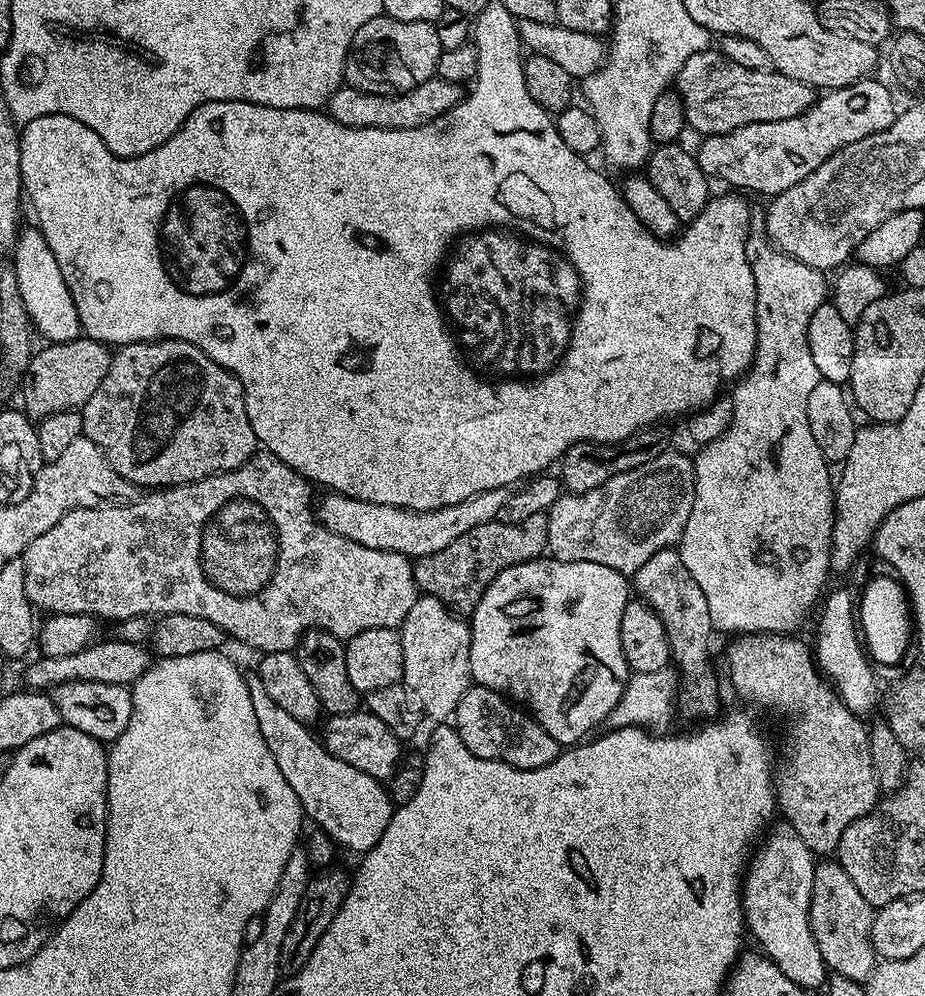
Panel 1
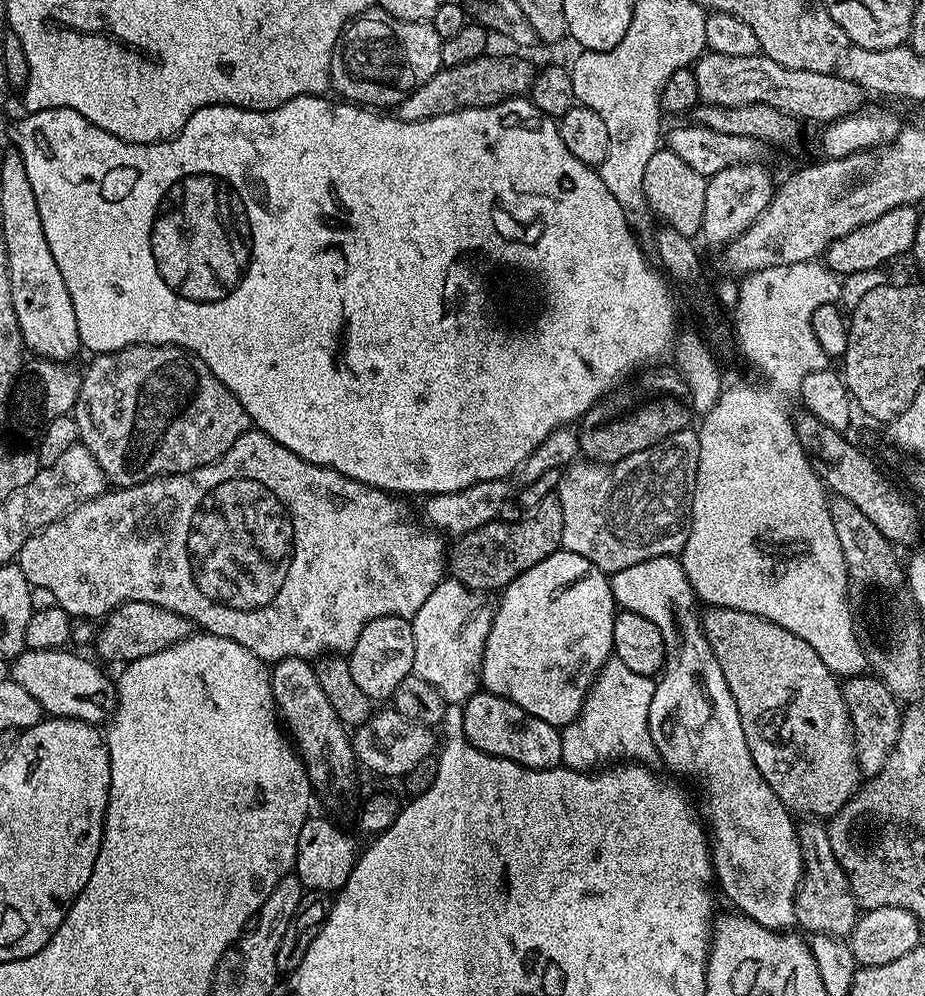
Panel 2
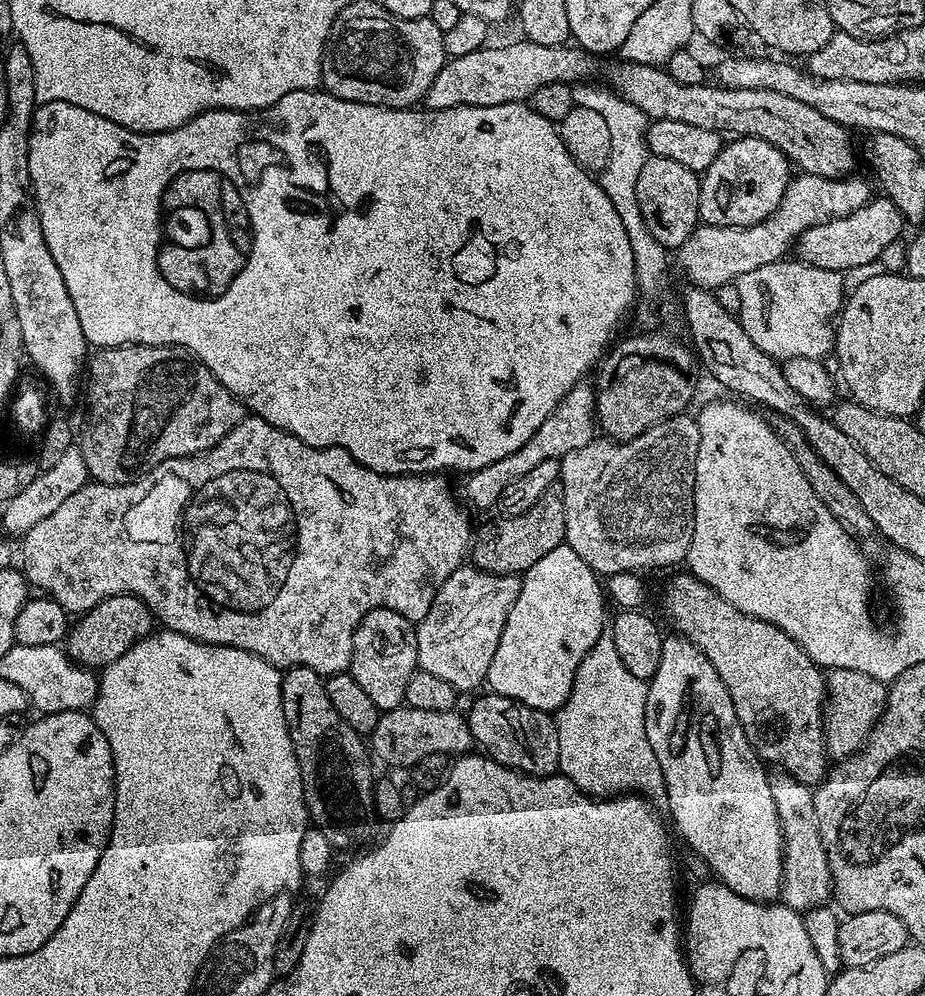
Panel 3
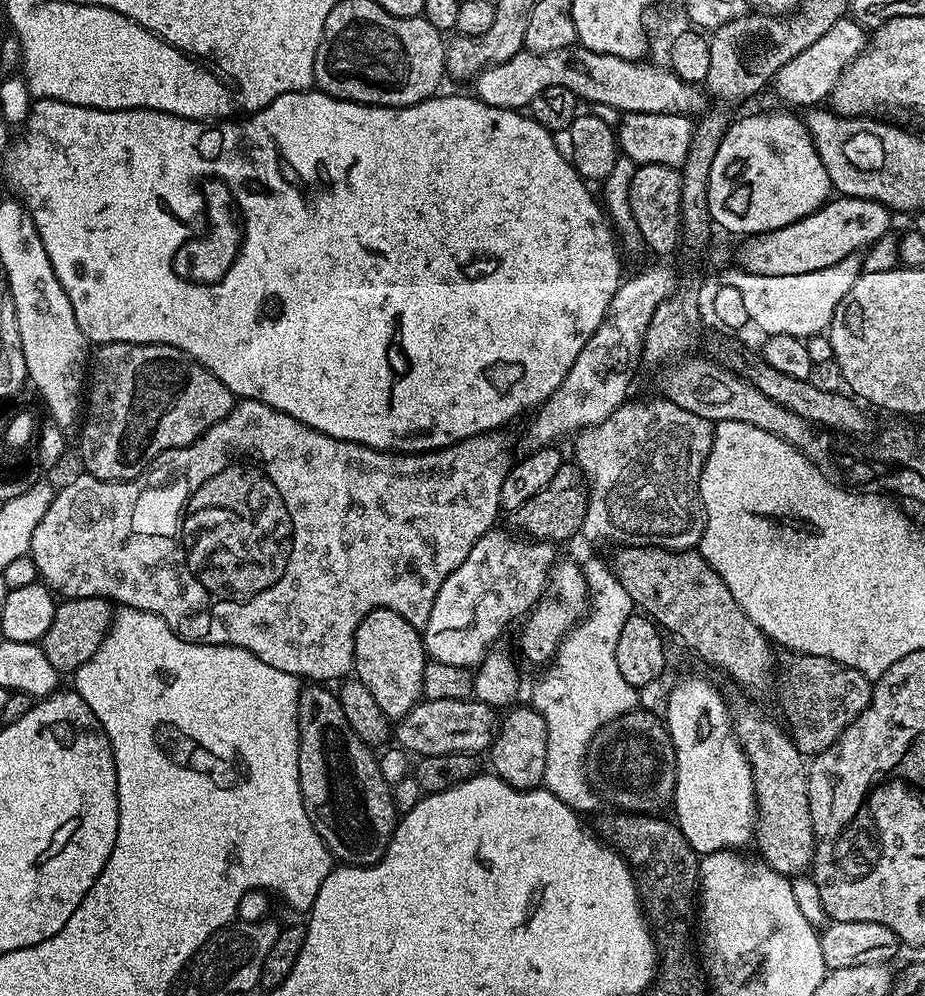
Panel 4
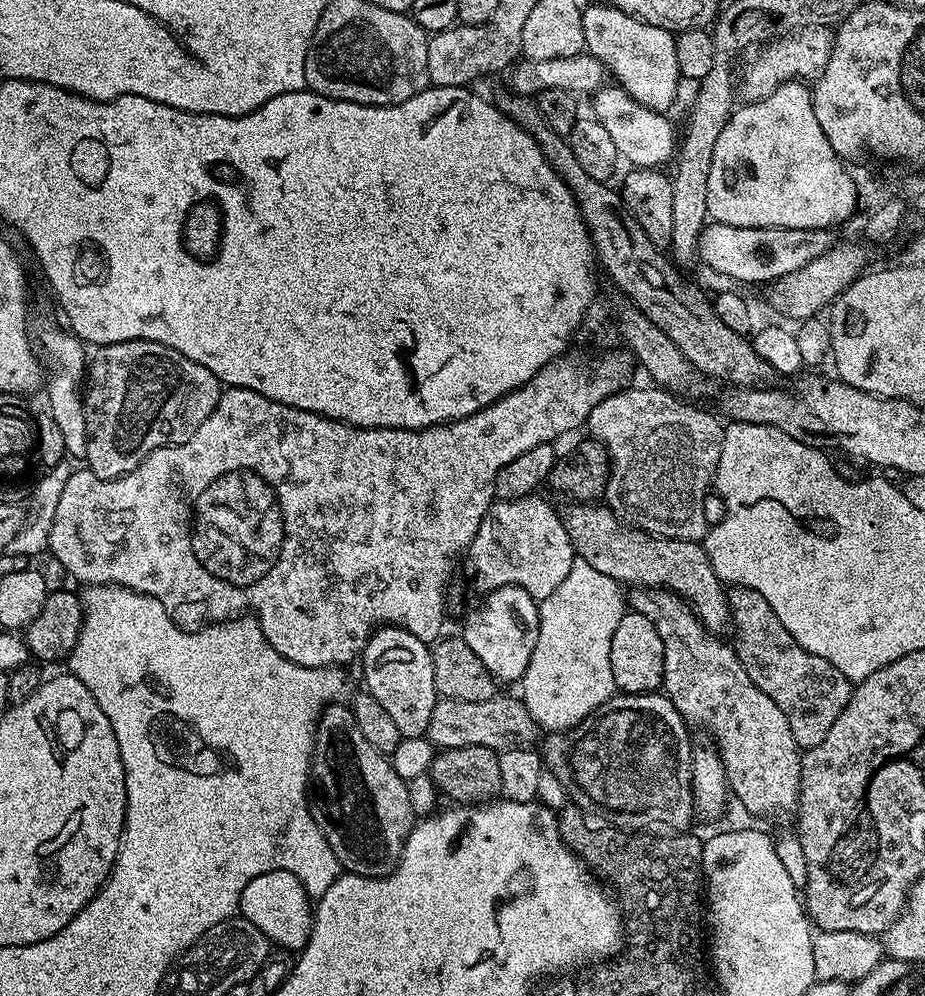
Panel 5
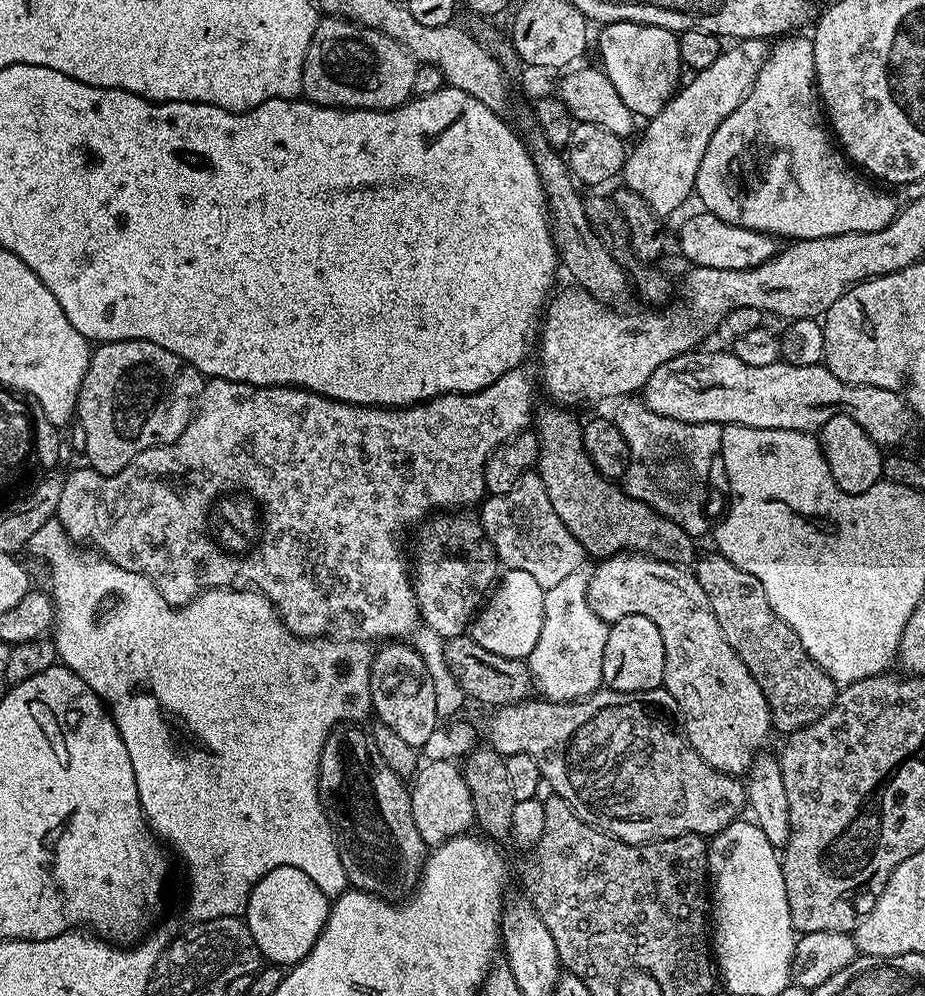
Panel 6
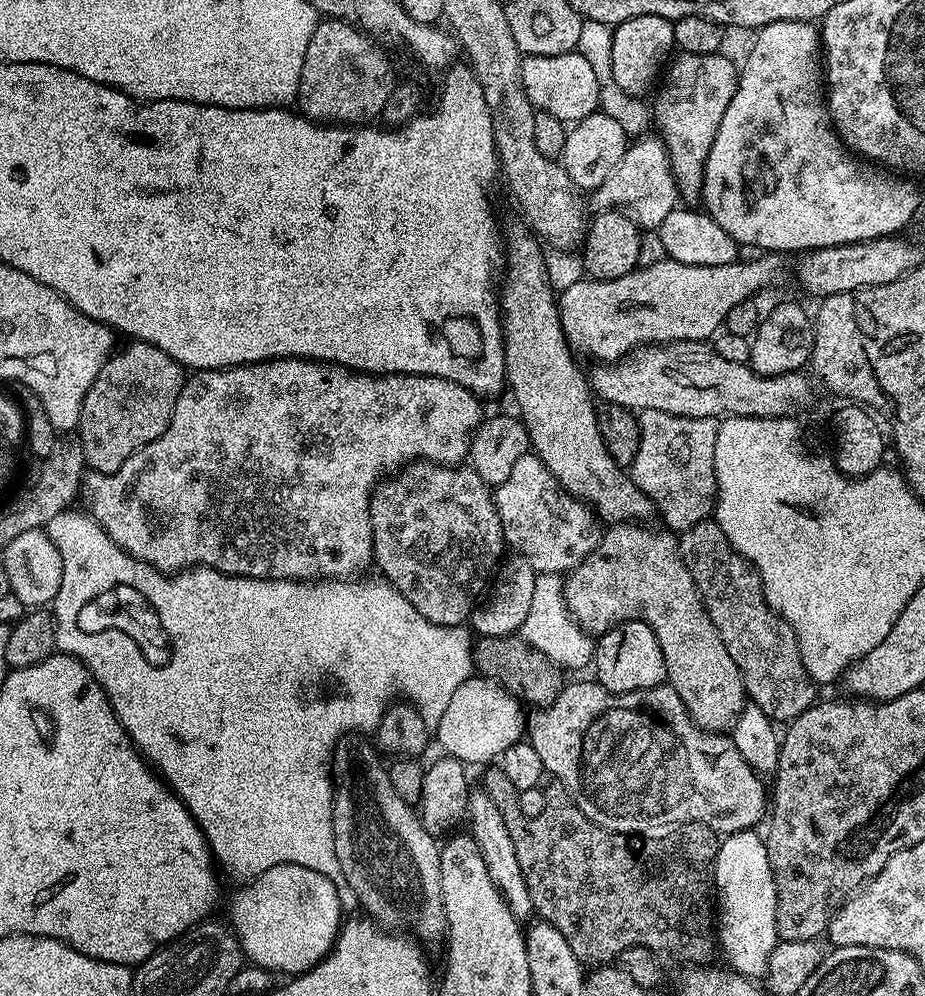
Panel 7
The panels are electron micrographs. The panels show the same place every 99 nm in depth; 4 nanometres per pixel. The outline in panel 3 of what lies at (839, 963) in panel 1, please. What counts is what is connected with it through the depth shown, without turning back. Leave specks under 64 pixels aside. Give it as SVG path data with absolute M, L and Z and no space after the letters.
M780 770L770 779L770 794L774 794L774 806L778 810L784 839L784 882L780 885L782 902L801 914L827 905L832 896L832 875L826 846L822 846L822 830L818 830L813 789Z

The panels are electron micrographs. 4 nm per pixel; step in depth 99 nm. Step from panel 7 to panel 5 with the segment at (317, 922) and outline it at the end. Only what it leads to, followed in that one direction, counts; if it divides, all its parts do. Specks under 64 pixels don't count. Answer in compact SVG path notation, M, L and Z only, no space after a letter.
M274 870L254 878L246 886L242 897L243 919L254 922L262 934L273 945L280 948L293 948L299 950L306 946L306 942L312 933L312 918L314 904L308 895L308 891L286 870Z

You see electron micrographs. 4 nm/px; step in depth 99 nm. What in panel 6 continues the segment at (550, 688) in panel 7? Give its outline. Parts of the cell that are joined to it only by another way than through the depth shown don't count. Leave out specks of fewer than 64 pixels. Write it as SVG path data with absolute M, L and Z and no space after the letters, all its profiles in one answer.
M468 634L447 640L444 645L444 654L448 657L448 667L452 669L458 686L464 691L469 701L477 700L480 704L499 706L526 700L533 695L532 671L523 659L502 657L501 654L484 650Z

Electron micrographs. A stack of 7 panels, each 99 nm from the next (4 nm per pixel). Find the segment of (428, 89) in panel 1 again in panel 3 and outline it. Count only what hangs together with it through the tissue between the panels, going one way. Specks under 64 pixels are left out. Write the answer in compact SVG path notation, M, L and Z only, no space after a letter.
M517 38L513 44L504 44L501 48L485 46L474 50L474 54L462 54L451 57L438 70L438 78L430 82L430 90L424 95L423 103L433 112L450 110L451 108L485 108L486 106L502 106L503 104L519 104L531 101L534 90L538 86L546 86L550 82L562 82L575 85L584 82L596 68L597 57L585 52L579 46L538 46L534 42Z

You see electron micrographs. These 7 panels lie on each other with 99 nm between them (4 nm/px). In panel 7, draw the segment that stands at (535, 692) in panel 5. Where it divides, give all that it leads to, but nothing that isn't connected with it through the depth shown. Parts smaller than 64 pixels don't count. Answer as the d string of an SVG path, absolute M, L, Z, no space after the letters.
M541 572L537 575L530 610L519 628L518 636L527 647L538 650L561 670L584 668L587 664L589 667L594 656L593 637L585 632L568 612L564 601L564 580L554 572Z

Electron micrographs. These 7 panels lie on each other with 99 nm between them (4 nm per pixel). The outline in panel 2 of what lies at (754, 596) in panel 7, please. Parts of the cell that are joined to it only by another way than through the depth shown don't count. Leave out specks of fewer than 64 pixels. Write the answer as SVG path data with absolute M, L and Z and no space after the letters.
M857 674L843 681L844 701L852 723L852 738L856 742L856 759L860 761L861 773L871 774L882 770L888 761L894 742L898 742L902 708L890 689L873 674Z

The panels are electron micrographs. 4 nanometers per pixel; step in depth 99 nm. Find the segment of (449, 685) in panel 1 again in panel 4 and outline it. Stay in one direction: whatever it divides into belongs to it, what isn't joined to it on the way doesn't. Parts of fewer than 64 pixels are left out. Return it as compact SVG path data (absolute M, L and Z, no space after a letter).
M499 530L482 534L482 538L474 542L474 550L466 554L466 562L462 562L462 566L458 566L446 582L442 582L442 590L438 590L438 598L434 598L434 610L422 629L424 650L432 660L446 662L446 666L475 669L497 643L495 640L503 634L504 627L515 616L523 617L544 595L544 589L548 587L548 573L552 571L558 553L552 549L555 547L551 543L517 536Z

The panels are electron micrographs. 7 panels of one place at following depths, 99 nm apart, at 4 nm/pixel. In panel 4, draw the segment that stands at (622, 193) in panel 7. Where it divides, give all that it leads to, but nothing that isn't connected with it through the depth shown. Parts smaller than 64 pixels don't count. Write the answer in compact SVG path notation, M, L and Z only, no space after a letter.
M852 18L834 22L834 26L830 26L830 30L826 30L826 34L822 34L822 38L818 38L818 42L806 46L806 50L802 50L802 54L798 54L798 58L790 58L790 62L786 62L786 66L782 66L782 70L778 70L778 74L773 76L770 81L770 88L776 91L778 99L785 100L788 104L797 104L798 107L804 108L803 110L823 105L831 97L838 78L842 78L844 71L864 53L866 47L864 30L866 30L865 25Z

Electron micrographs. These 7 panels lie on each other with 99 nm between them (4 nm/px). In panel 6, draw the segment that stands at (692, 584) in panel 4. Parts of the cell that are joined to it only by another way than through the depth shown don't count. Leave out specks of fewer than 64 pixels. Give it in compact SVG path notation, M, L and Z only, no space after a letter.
M548 406L544 413L534 420L534 431L540 437L540 456L536 459L535 471L542 478L542 486L546 486L546 494L550 498L550 506L554 506L554 514L562 518L566 530L578 538L589 557L603 558L614 556L617 552L629 551L647 554L655 560L665 560L671 564L688 566L697 559L698 551L694 545L694 537L686 534L678 522L668 520L654 511L646 502L638 502L630 498L623 487L615 480L607 480L594 465L584 449L584 429L581 421L571 416L564 406Z

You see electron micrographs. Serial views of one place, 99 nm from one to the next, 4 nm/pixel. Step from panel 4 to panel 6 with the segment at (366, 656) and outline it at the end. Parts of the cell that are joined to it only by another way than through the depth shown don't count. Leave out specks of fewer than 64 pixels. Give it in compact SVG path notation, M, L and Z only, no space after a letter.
M388 642L375 649L370 666L370 694L375 719L390 726L394 734L399 734L417 750L420 750L436 731L441 714L436 709L434 682L424 659L418 655L411 643Z

